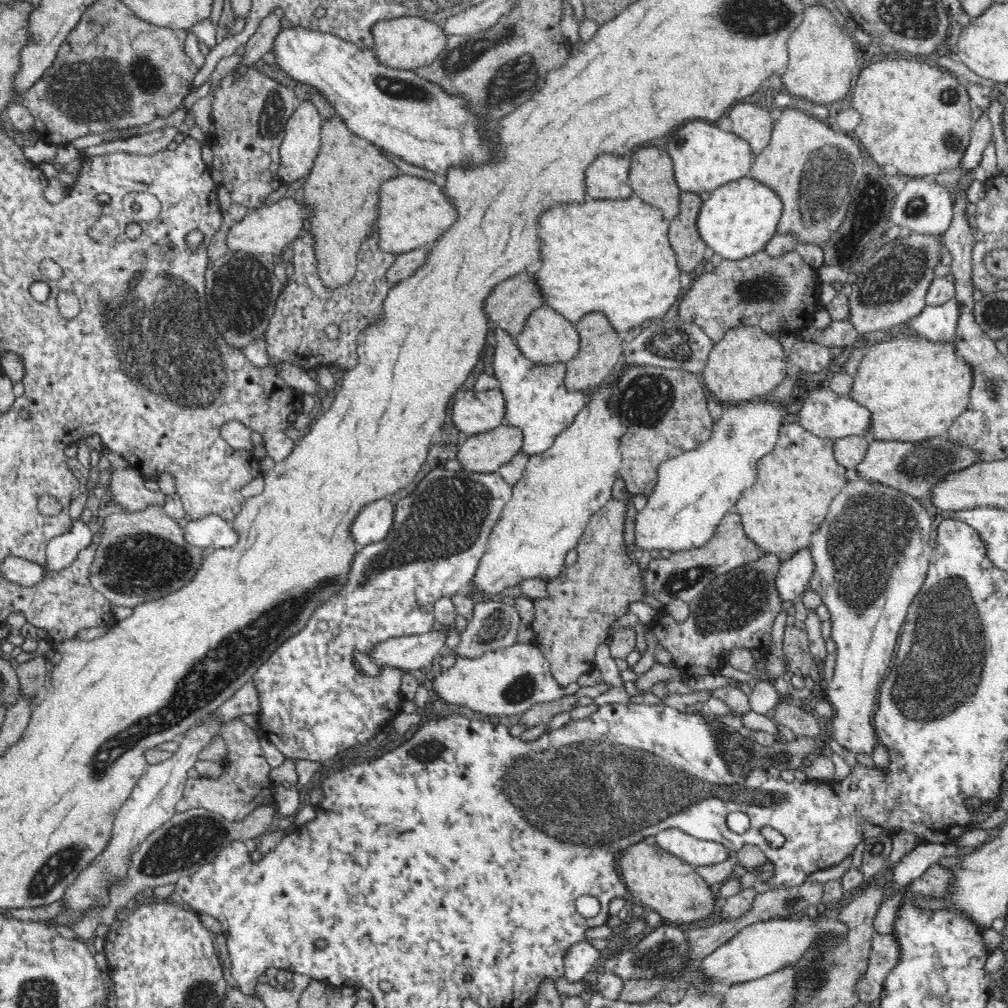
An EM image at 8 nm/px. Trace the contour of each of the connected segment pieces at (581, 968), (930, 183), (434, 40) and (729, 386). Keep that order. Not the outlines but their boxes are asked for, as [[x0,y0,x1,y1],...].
[[564,941,601,982],[888,177,953,234],[372,18,446,70],[700,326,792,403]]

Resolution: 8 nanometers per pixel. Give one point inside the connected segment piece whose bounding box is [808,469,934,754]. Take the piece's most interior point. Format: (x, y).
(871, 553)

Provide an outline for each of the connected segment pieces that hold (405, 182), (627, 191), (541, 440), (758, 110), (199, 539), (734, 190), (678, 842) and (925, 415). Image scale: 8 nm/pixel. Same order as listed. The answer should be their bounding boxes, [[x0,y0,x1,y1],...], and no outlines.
[[377,175,457,256],[585,155,633,199],[492,330,587,457],[729,100,773,159],[184,514,238,550],[697,177,783,260],[650,829,728,867],[848,329,972,443]]

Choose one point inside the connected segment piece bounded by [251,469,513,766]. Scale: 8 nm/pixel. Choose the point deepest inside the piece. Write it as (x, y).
(314, 704)

